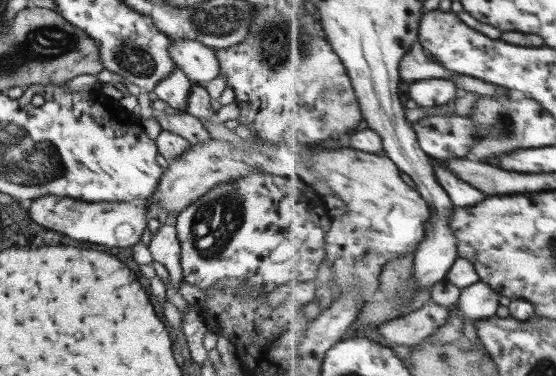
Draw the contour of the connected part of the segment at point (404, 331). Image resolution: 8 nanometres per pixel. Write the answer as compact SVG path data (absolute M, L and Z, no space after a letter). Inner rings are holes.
M429 301L416 312L383 323L377 328L377 332L387 345L396 343L411 347L435 333L441 325L445 325L450 315L445 307Z

